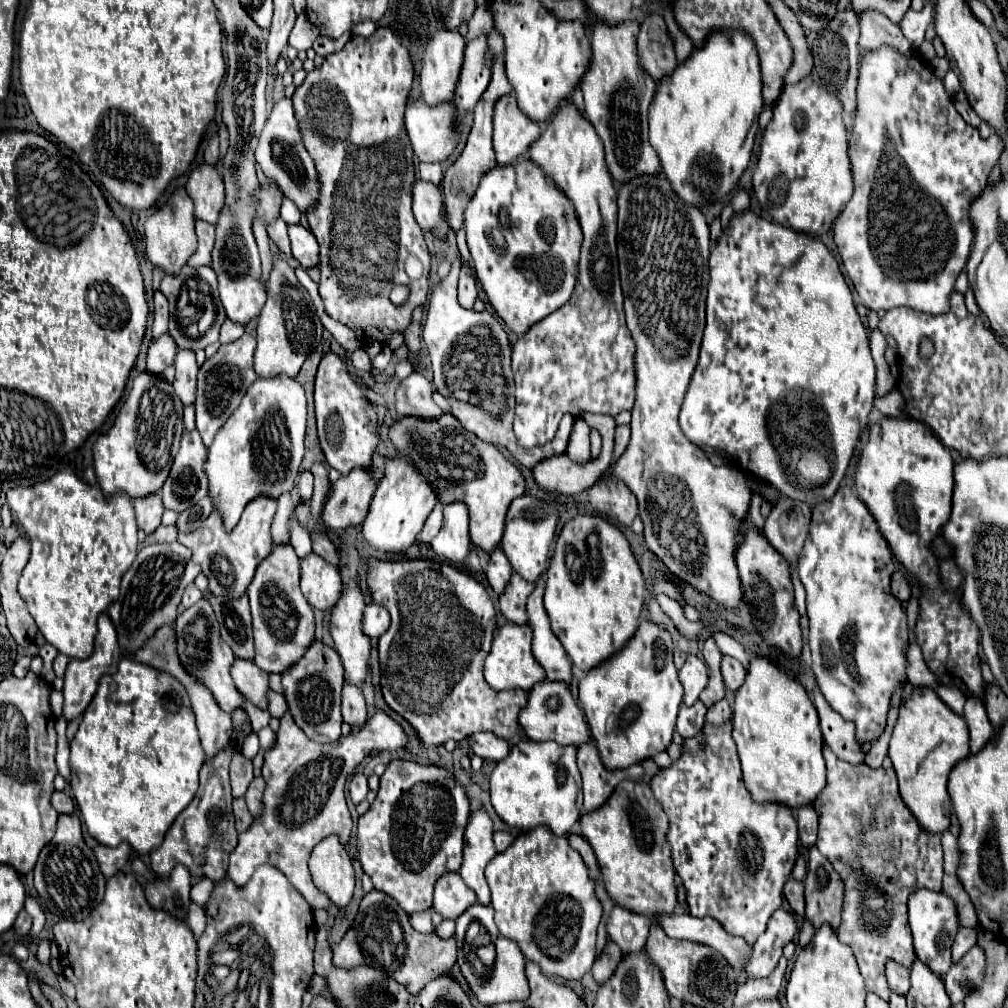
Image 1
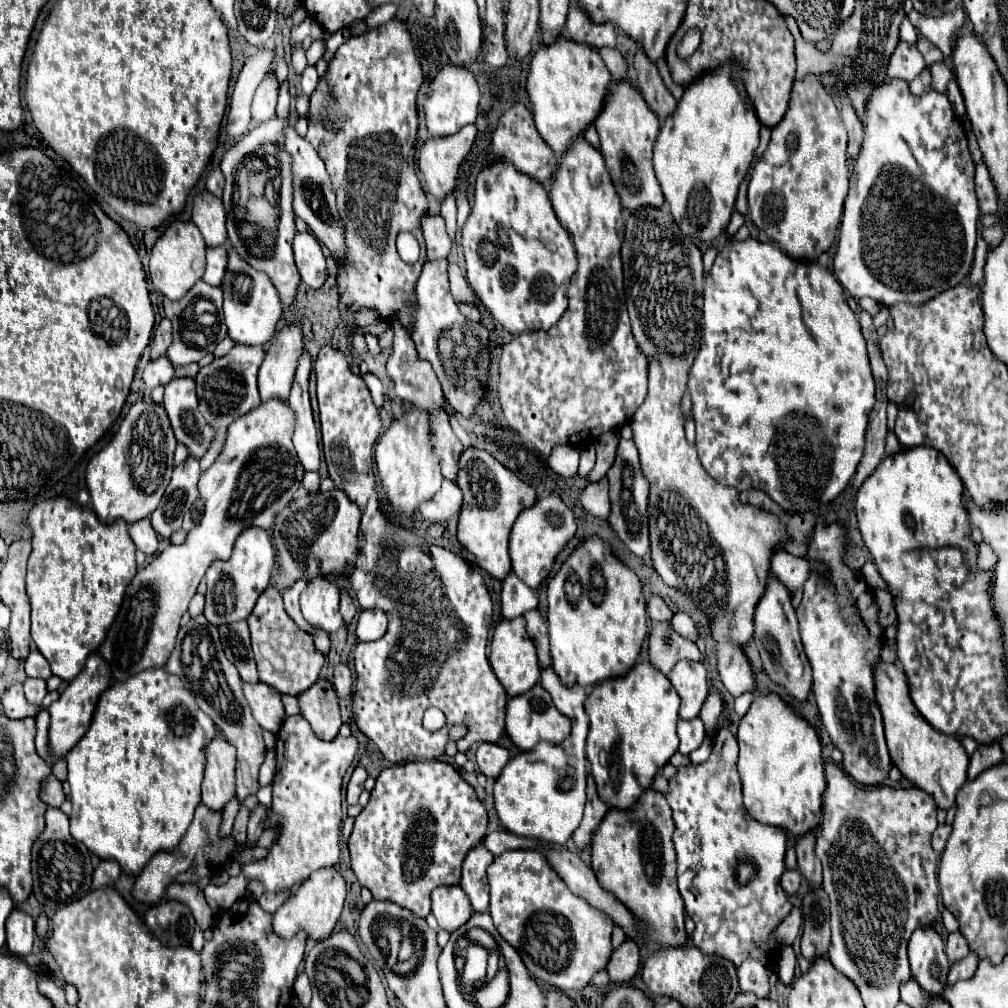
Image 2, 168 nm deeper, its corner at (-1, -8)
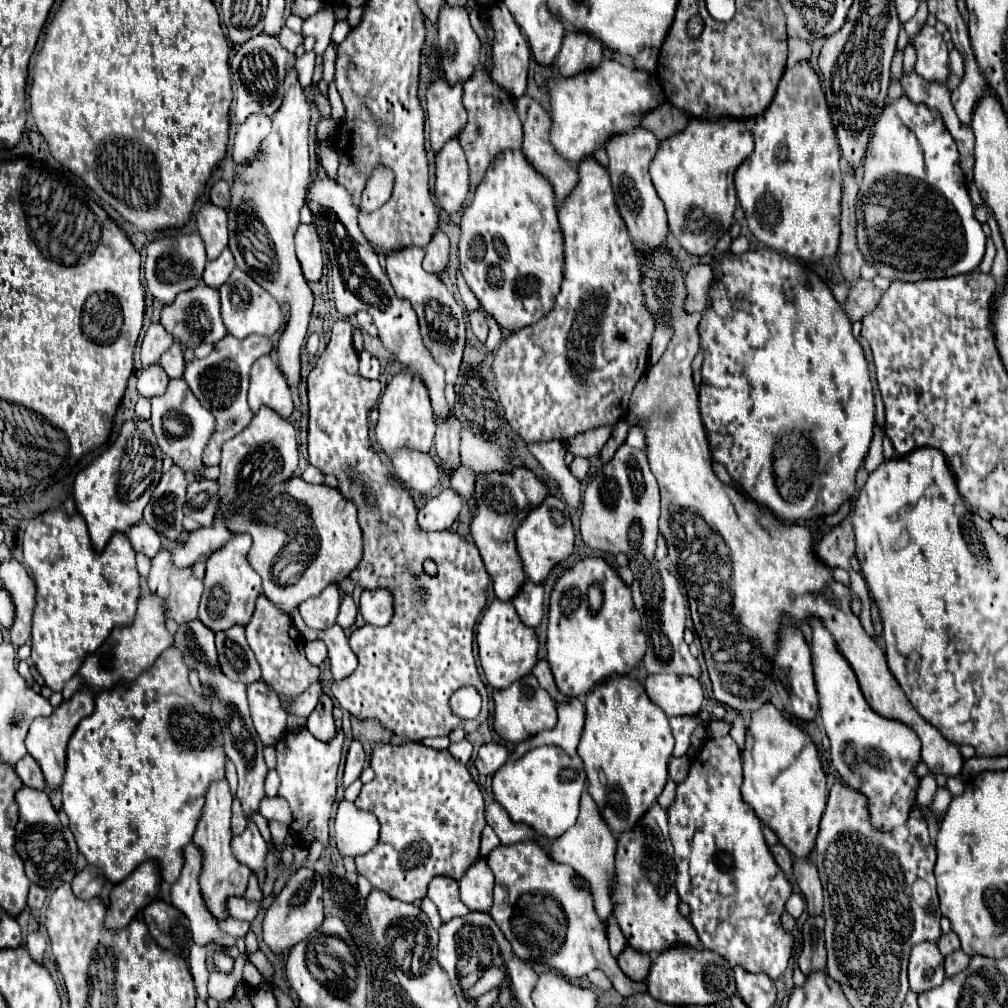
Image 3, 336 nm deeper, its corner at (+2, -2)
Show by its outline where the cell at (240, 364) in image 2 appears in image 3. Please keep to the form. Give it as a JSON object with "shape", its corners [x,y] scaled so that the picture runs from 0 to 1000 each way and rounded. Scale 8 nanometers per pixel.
{"shape":[[[223,332],[219,338],[213,340],[213,348],[207,354],[191,356],[189,360],[186,360],[182,376],[186,378],[191,392],[197,396],[197,400],[203,406],[207,406],[215,416],[215,426],[213,426],[211,434],[207,436],[205,445],[201,447],[201,459],[203,461],[217,461],[219,441],[247,422],[247,418],[251,414],[251,408],[245,402],[247,366],[259,352],[269,350],[269,346],[271,346],[269,336],[261,334],[261,332],[249,332],[241,338],[237,338],[229,332]]]}

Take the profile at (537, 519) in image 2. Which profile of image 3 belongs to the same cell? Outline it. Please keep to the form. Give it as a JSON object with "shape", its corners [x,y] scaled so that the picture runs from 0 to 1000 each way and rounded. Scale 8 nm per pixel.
{"shape":[[[543,491],[537,501],[529,503],[525,507],[525,511],[517,517],[517,521],[511,529],[513,549],[517,553],[519,566],[523,568],[523,574],[529,578],[537,578],[549,561],[561,557],[566,551],[568,535],[570,535],[570,531],[568,531],[568,521],[566,521],[563,501],[555,493]]]}

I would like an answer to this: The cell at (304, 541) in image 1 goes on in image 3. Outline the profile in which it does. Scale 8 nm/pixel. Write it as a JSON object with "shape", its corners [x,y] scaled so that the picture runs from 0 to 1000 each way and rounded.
{"shape":[[[307,636],[303,640],[303,650],[311,660],[318,660],[322,656],[322,652],[324,652],[324,644],[322,644],[322,640],[318,636]]]}

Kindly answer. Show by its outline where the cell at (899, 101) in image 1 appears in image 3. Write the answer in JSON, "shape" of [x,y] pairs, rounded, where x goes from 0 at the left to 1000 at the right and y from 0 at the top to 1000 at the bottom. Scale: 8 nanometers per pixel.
{"shape":[[[894,94],[892,98],[880,102],[876,106],[876,112],[870,116],[858,156],[856,156],[856,178],[854,178],[854,186],[850,191],[850,245],[854,249],[854,253],[858,255],[860,263],[866,263],[872,271],[872,275],[878,275],[882,279],[916,279],[916,277],[936,277],[936,275],[947,275],[947,273],[957,273],[957,271],[965,271],[971,267],[975,253],[977,253],[977,231],[973,221],[967,217],[965,213],[965,203],[961,199],[961,189],[959,189],[959,182],[957,182],[957,174],[953,170],[951,164],[951,150],[947,144],[947,138],[943,136],[943,132],[939,132],[939,126],[936,122],[936,116],[930,108],[924,108],[920,104],[914,102],[906,102],[902,96]]]}

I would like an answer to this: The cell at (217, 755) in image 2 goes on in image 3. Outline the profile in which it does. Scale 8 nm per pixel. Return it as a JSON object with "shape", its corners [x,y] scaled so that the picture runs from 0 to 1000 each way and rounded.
{"shape":[[[225,773],[211,775],[205,783],[203,801],[201,801],[201,807],[195,814],[195,822],[193,822],[193,828],[191,828],[191,836],[195,836],[201,842],[201,848],[203,848],[201,866],[199,866],[199,872],[197,872],[199,888],[205,896],[207,904],[213,908],[213,912],[223,912],[225,910],[225,900],[223,900],[225,890],[229,890],[229,888],[239,890],[243,886],[245,872],[249,868],[249,862],[245,862],[243,858],[233,854],[233,850],[229,850],[229,840],[227,840],[229,830],[231,830],[229,822],[227,822],[229,795],[231,795],[231,789],[227,785]]]}

